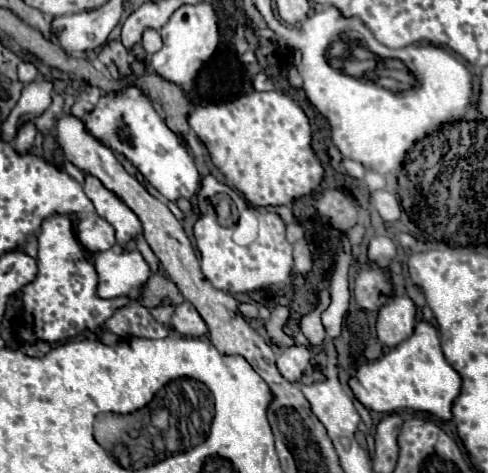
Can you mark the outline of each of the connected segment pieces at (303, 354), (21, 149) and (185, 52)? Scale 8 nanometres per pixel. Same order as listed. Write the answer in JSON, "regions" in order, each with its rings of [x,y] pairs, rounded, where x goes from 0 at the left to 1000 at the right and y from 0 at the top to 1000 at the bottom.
{"regions":[[[[621,727],[580,736],[576,753],[568,757],[568,778],[592,808],[613,808],[617,791],[633,774],[637,774],[637,744]]],[[[51,258],[51,262],[35,275],[35,283],[31,283],[31,292],[27,292],[31,317],[35,317],[39,326],[59,321],[59,313],[64,313],[64,304],[68,304],[68,296],[72,296],[72,283],[76,283],[72,262],[68,262],[68,258]]],[[[412,4],[400,13],[375,8],[350,30],[346,47],[326,68],[334,76],[334,101],[309,123],[314,148],[330,156],[338,169],[350,169],[387,190],[391,169],[400,165],[404,148],[416,140],[416,127],[424,127],[449,93],[449,59],[436,13],[428,4]]]]}

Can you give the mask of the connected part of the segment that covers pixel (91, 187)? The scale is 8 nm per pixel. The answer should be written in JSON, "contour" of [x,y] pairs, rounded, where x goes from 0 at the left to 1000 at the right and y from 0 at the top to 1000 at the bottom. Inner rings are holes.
{"contour":[[[174,372],[174,410],[191,427],[199,452],[236,482],[244,516],[260,516],[268,503],[277,503],[289,490],[285,461],[195,372]]]}

